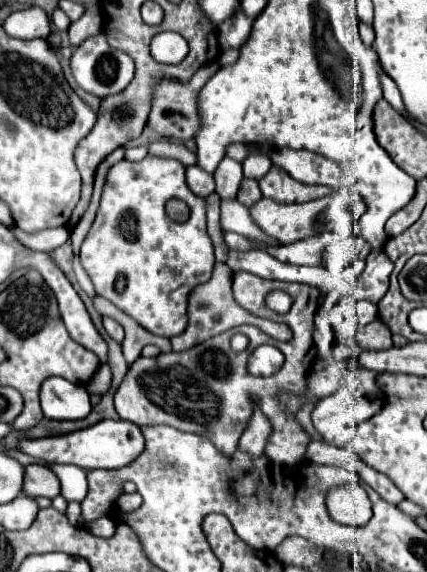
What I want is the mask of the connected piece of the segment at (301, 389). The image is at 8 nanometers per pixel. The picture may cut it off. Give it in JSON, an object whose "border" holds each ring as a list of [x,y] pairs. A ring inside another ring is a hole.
{"border":[[[246,271],[234,273],[232,291],[235,300],[243,308],[252,314],[272,321],[286,323],[294,337],[288,343],[270,339],[266,333],[262,333],[258,327],[252,325],[240,325],[230,331],[224,331],[188,351],[182,353],[162,353],[158,357],[138,357],[130,367],[128,373],[118,387],[114,395],[114,405],[120,415],[120,419],[136,423],[136,425],[158,425],[168,423],[174,425],[180,431],[200,433],[206,437],[212,437],[212,443],[224,451],[234,453],[240,435],[244,433],[254,407],[258,407],[274,425],[274,431],[270,435],[270,441],[266,445],[264,455],[280,465],[294,465],[296,461],[302,461],[306,455],[306,447],[310,443],[310,435],[300,427],[296,417],[292,413],[286,413],[280,403],[280,395],[304,395],[308,389],[308,351],[312,347],[312,333],[314,333],[314,313],[318,307],[318,289],[306,285],[306,283],[284,283],[284,281],[270,281],[256,277]],[[282,289],[294,297],[294,305],[286,315],[278,315],[270,309],[266,309],[265,298],[270,291]],[[234,333],[244,333],[250,337],[248,349],[242,353],[234,353],[230,347],[230,339]],[[264,345],[276,345],[284,355],[286,361],[278,373],[272,377],[254,377],[246,369],[246,361],[250,353]]]}

